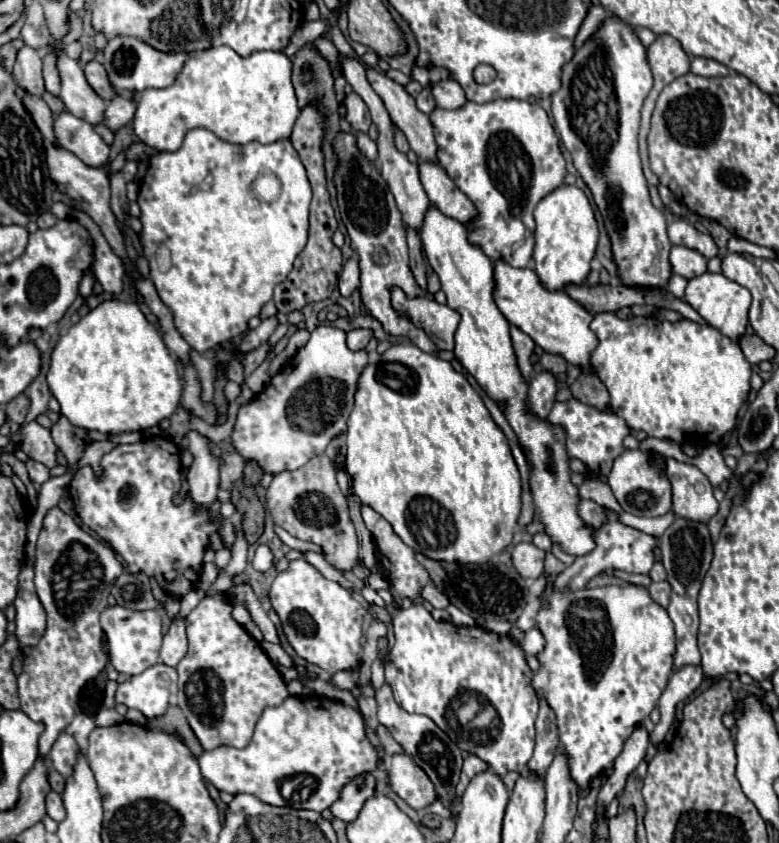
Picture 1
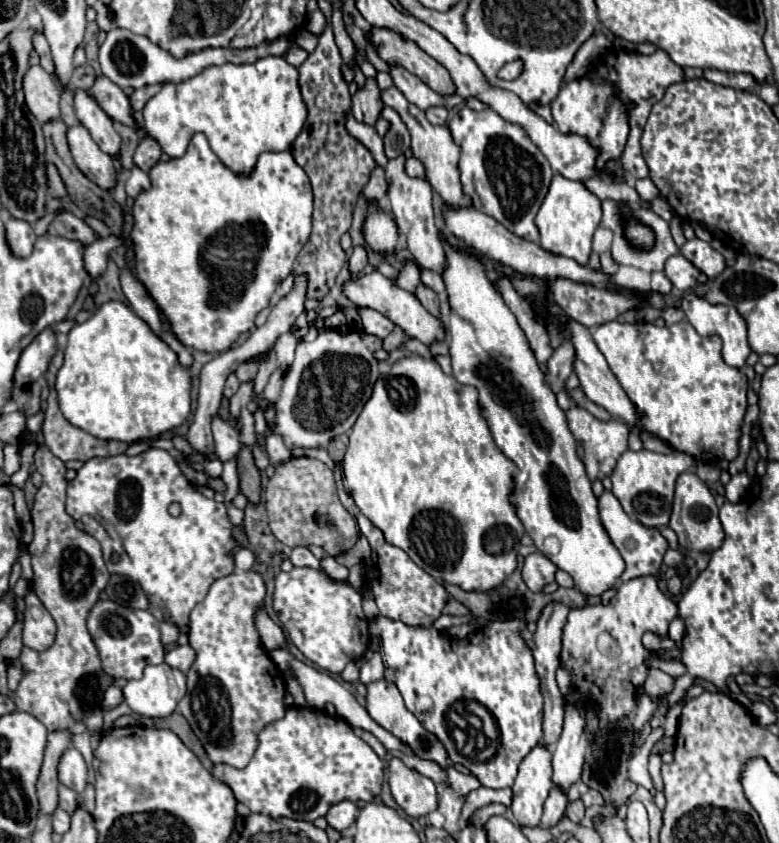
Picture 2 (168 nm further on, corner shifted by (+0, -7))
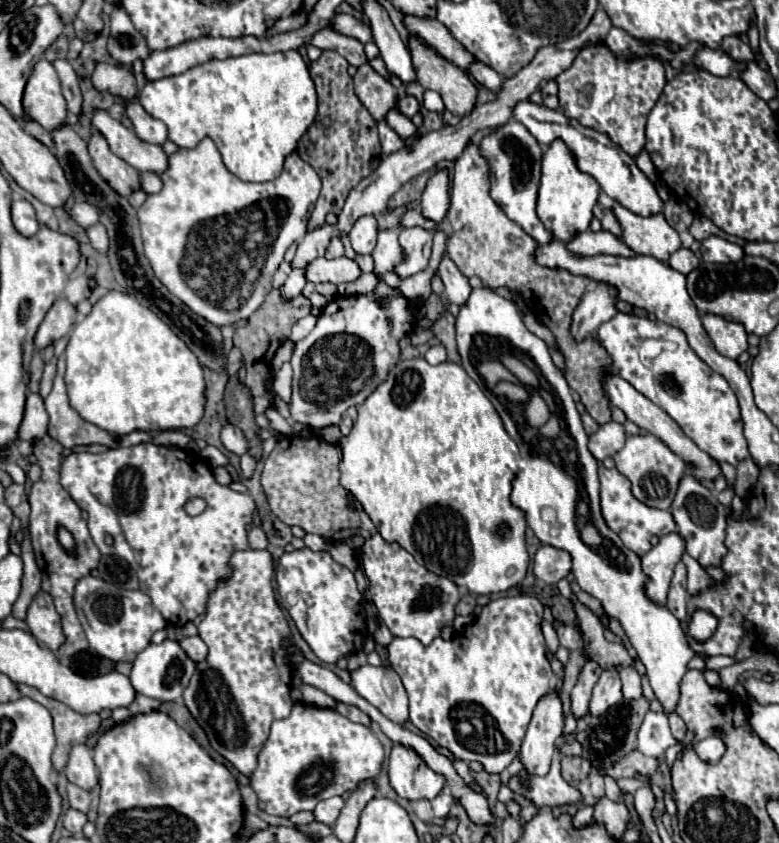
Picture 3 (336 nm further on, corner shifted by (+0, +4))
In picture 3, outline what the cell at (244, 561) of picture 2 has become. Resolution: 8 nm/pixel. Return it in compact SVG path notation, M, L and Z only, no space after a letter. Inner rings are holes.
M251 528L249 546L251 548L267 548L267 536L265 536L265 532L261 528Z

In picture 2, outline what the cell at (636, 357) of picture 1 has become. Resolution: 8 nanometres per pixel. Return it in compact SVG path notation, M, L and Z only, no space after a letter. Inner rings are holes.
M687 319L671 327L657 327L647 323L647 333L643 333L639 325L611 321L595 327L591 335L605 355L619 385L635 405L635 411L641 417L639 425L647 433L667 441L673 445L673 449L689 453L699 461L733 461L737 457L749 383L745 373L741 373L737 367L729 367L721 359L721 339L717 339L717 335L697 335Z

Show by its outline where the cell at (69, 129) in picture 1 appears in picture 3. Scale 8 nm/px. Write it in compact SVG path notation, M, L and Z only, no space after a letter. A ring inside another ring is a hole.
M95 132L89 140L89 154L93 158L93 164L97 168L97 172L109 182L109 186L119 194L119 196L129 196L135 190L141 190L141 180L139 180L139 172L129 166L127 162L123 162L119 156L115 156L109 150L107 140Z

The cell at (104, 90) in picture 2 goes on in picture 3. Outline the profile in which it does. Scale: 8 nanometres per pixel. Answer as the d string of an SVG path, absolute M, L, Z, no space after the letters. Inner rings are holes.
M131 102L127 106L127 116L133 122L135 134L149 144L163 144L167 140L167 126L161 120L155 120L153 116L149 116L143 106L139 102Z

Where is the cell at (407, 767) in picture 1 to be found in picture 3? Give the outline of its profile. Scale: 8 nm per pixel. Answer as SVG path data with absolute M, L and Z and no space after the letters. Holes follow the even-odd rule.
M395 744L391 750L389 780L395 792L407 800L433 800L445 786L445 776L431 770L413 748L403 744Z

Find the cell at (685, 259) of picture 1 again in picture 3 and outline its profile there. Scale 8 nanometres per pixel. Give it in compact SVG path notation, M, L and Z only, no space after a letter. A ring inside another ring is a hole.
M679 248L675 254L671 254L669 266L675 268L675 270L679 270L681 274L689 274L693 268L699 266L699 258L695 256L693 250L689 250L689 248Z

